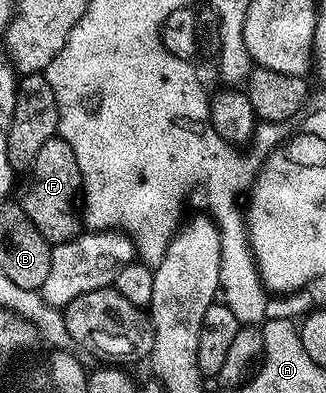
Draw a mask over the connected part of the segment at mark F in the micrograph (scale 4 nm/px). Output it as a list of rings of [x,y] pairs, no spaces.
[[[58,137],[45,141],[25,179],[27,184],[23,187],[23,196],[17,199],[17,205],[25,217],[33,221],[37,233],[41,233],[41,237],[52,245],[64,243],[80,234],[81,215],[77,204],[81,199],[83,178],[81,169],[77,169],[77,156],[66,141]]]

